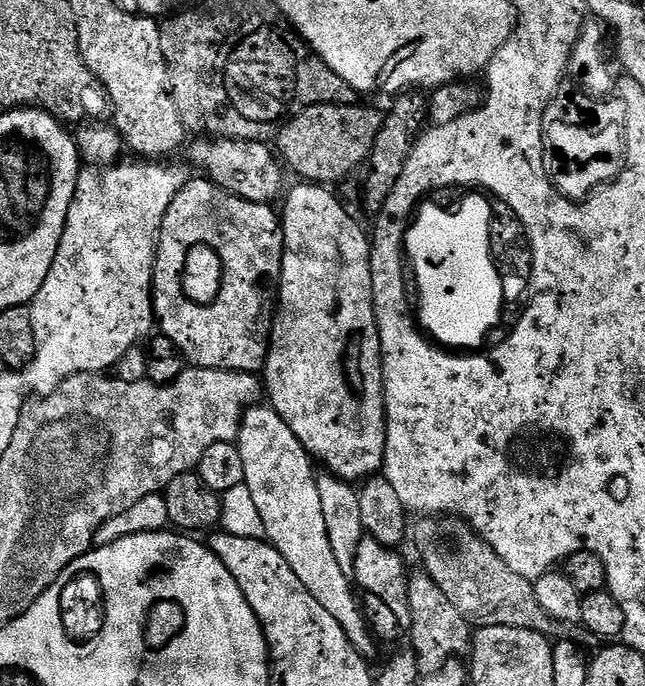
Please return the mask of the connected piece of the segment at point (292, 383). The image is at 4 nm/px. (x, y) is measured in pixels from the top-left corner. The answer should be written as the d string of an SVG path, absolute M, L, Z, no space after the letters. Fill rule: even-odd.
M296 182L286 192L288 201L282 208L282 227L284 230L284 257L280 271L280 286L278 289L278 307L272 321L272 334L268 345L268 356L264 359L262 384L266 389L267 403L294 430L294 438L302 442L313 461L325 464L331 475L339 480L363 482L379 473L384 467L386 454L386 410L384 409L384 363L380 353L380 335L374 314L374 298L372 297L372 246L367 231L360 229L360 224L344 209L344 204L335 196L331 187L323 184Z

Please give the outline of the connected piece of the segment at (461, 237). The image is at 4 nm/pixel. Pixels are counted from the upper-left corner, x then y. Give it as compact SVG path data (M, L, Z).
M472 198L468 200L467 204L460 209L460 212L455 215L445 215L442 211L439 211L436 207L421 208L422 215L419 223L412 228L409 228L405 237L405 246L410 247L411 253L407 256L411 271L414 270L416 276L416 282L418 284L418 292L420 294L420 312L418 308L418 320L421 327L427 332L427 330L434 336L432 337L437 343L440 343L443 347L459 350L463 344L472 344L474 340L480 340L484 337L484 330L486 326L490 326L494 320L496 320L496 314L484 314L484 260L486 260L486 252L484 252L484 202L478 200L478 198Z

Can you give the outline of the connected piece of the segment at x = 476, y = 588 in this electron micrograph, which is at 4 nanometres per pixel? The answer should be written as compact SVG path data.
M414 514L408 519L406 534L422 556L423 571L433 578L435 585L442 590L442 594L457 608L458 614L466 618L468 624L475 629L489 628L490 626L512 626L514 629L532 630L551 640L572 642L584 650L590 650L590 648L594 650L601 645L600 637L593 634L592 631L586 630L583 625L558 622L556 619L550 618L537 602L533 581L522 578L514 570L510 570L506 562L502 561L498 554L495 554L494 548L459 517Z

